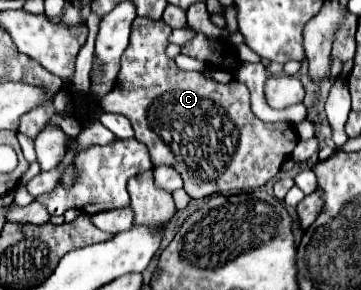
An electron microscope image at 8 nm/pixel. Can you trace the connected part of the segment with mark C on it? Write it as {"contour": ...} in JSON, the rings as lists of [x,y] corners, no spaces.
{"contour":[[[136,17],[132,23],[130,45],[122,55],[122,69],[118,73],[112,93],[108,93],[100,105],[108,113],[120,113],[130,119],[136,139],[150,151],[154,165],[172,165],[184,179],[184,189],[192,199],[202,199],[214,193],[226,193],[232,189],[258,189],[274,179],[284,159],[290,157],[298,143],[298,135],[288,123],[264,123],[252,115],[250,91],[240,81],[218,83],[204,77],[200,71],[182,71],[174,59],[166,55],[168,37],[172,27],[164,19]]]}

